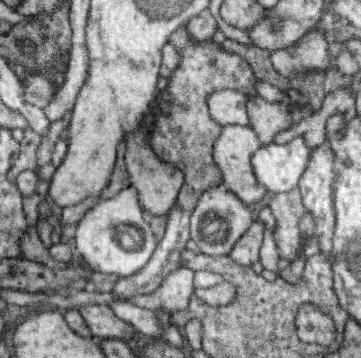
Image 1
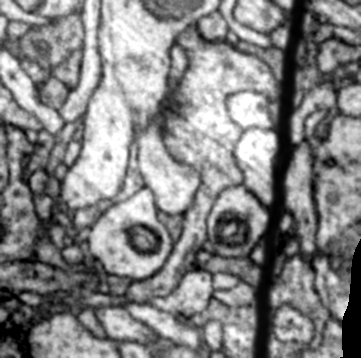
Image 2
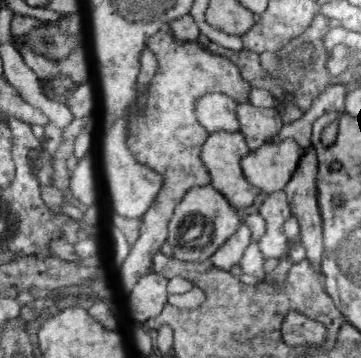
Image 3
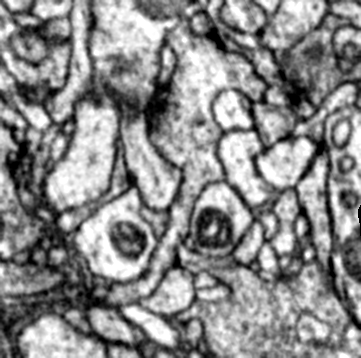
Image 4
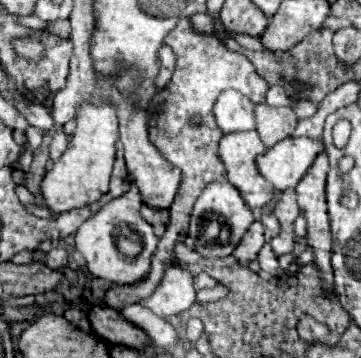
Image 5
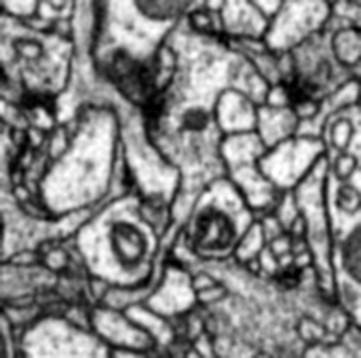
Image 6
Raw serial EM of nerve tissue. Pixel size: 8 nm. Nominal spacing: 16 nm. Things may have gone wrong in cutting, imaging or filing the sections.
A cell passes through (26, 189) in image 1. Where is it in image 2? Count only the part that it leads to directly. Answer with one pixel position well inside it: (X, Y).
(38, 181)

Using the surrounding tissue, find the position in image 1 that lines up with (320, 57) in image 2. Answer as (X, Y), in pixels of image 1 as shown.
(340, 59)

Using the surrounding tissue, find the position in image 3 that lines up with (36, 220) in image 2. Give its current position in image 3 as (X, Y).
(46, 214)

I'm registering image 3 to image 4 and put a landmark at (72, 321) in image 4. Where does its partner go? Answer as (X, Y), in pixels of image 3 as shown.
(97, 316)

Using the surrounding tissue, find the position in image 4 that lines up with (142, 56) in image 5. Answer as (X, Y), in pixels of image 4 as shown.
(142, 56)

